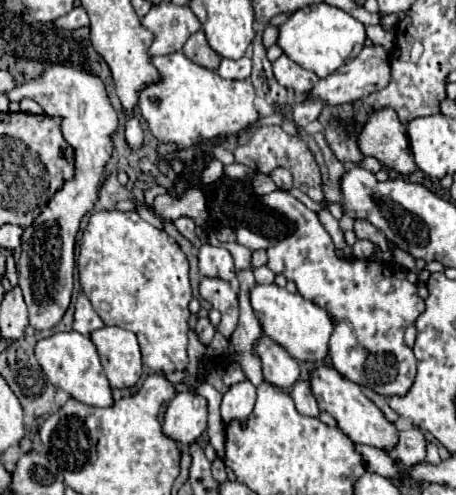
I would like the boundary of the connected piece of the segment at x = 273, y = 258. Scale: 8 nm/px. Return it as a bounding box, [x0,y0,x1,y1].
[262,190,424,398]

